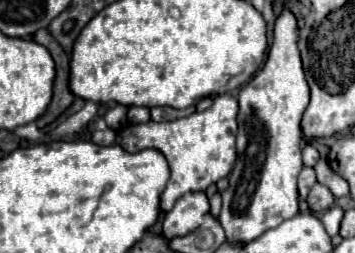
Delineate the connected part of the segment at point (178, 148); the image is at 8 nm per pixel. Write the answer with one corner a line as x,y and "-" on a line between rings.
219,95
211,109
197,111
189,117
175,121
147,121
139,125
127,125
117,133
117,145
129,153
143,149
157,149
165,155
171,167
171,179
161,193
161,211
167,213
179,197
185,193
205,191
209,185
227,177
235,163
235,135
237,135
237,99
231,95

